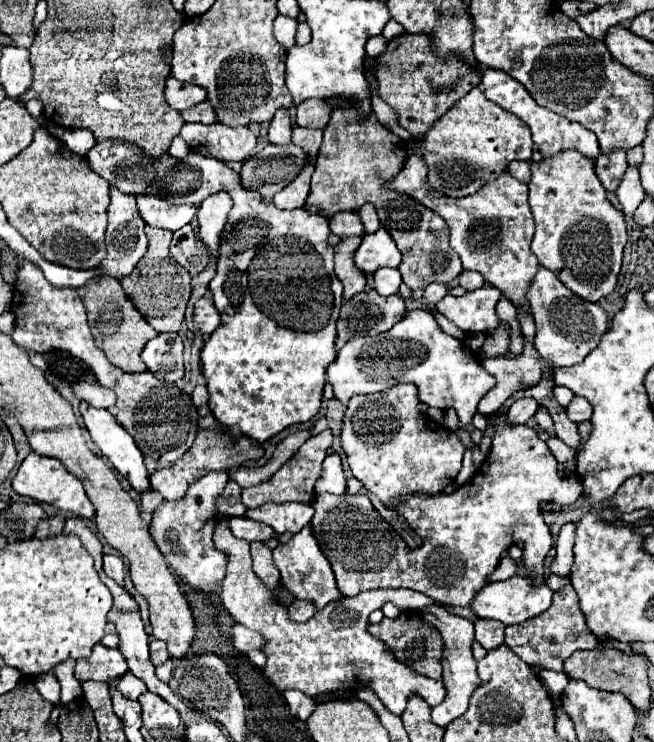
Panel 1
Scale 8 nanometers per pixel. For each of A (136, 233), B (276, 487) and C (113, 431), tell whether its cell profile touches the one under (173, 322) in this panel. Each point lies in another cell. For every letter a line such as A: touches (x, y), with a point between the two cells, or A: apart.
A: touches (142, 256)
B: apart
C: apart

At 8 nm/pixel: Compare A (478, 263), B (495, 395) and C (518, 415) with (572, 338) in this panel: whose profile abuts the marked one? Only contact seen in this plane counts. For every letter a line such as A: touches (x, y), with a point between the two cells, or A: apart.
A: touches (528, 288)
B: touches (541, 355)
C: apart

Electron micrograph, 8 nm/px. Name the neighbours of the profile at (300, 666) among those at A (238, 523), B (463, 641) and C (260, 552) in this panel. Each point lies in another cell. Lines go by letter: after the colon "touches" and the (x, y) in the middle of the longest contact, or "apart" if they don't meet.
A: touches (234, 534)
B: touches (444, 693)
C: touches (256, 573)

